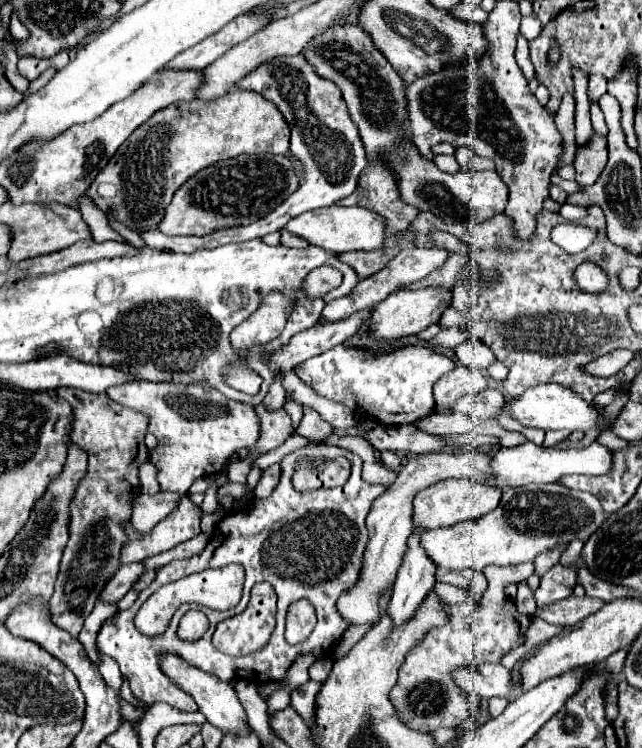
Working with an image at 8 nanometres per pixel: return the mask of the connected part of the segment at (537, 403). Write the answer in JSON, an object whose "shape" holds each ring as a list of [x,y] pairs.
{"shape":[[[542,384],[542,386],[534,386],[530,390],[526,390],[526,394],[522,394],[522,398],[514,398],[508,400],[508,412],[514,420],[522,422],[526,428],[542,428],[542,430],[590,430],[590,428],[600,428],[600,430],[610,430],[612,424],[608,426],[600,426],[600,408],[594,408],[592,402],[582,400],[578,394],[574,394],[570,388],[566,386],[558,386],[558,384]]]}

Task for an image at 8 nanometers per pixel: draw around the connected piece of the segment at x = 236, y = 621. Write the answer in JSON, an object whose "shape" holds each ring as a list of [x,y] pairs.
{"shape":[[[267,582],[257,583],[251,590],[250,604],[248,604],[246,610],[236,616],[220,622],[216,626],[216,632],[212,636],[212,642],[214,646],[224,652],[224,654],[248,654],[248,652],[256,652],[261,650],[268,642],[270,634],[272,634],[276,625],[276,612],[277,612],[277,596],[274,592],[274,588]]]}

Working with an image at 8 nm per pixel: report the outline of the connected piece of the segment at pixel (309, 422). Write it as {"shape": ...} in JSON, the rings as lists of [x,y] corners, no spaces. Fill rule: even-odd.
{"shape":[[[304,408],[304,416],[302,416],[302,422],[300,422],[300,428],[296,430],[300,436],[306,436],[310,438],[314,444],[318,444],[320,440],[332,436],[332,426],[322,420],[322,416],[312,410],[312,408]]]}

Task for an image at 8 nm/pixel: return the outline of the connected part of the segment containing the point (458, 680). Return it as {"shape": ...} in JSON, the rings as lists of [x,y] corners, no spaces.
{"shape":[[[480,664],[476,668],[464,666],[454,672],[454,684],[462,690],[488,700],[492,696],[508,696],[512,680],[502,664]]]}

